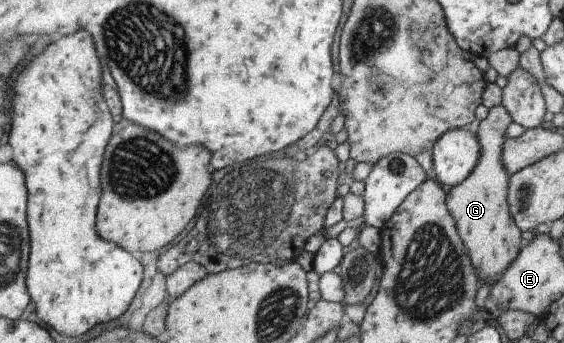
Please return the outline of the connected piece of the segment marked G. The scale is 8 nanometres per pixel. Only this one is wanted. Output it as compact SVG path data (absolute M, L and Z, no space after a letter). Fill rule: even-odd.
M505 105L495 106L481 120L477 136L481 140L481 160L473 174L465 182L451 187L448 192L449 210L455 218L457 230L464 240L467 254L477 270L482 282L487 282L492 289L497 280L507 272L507 268L521 254L521 228L511 216L509 208L509 180L512 174L503 164L503 146L507 142L507 130L514 122L512 113ZM500 275L500 277L499 277Z

